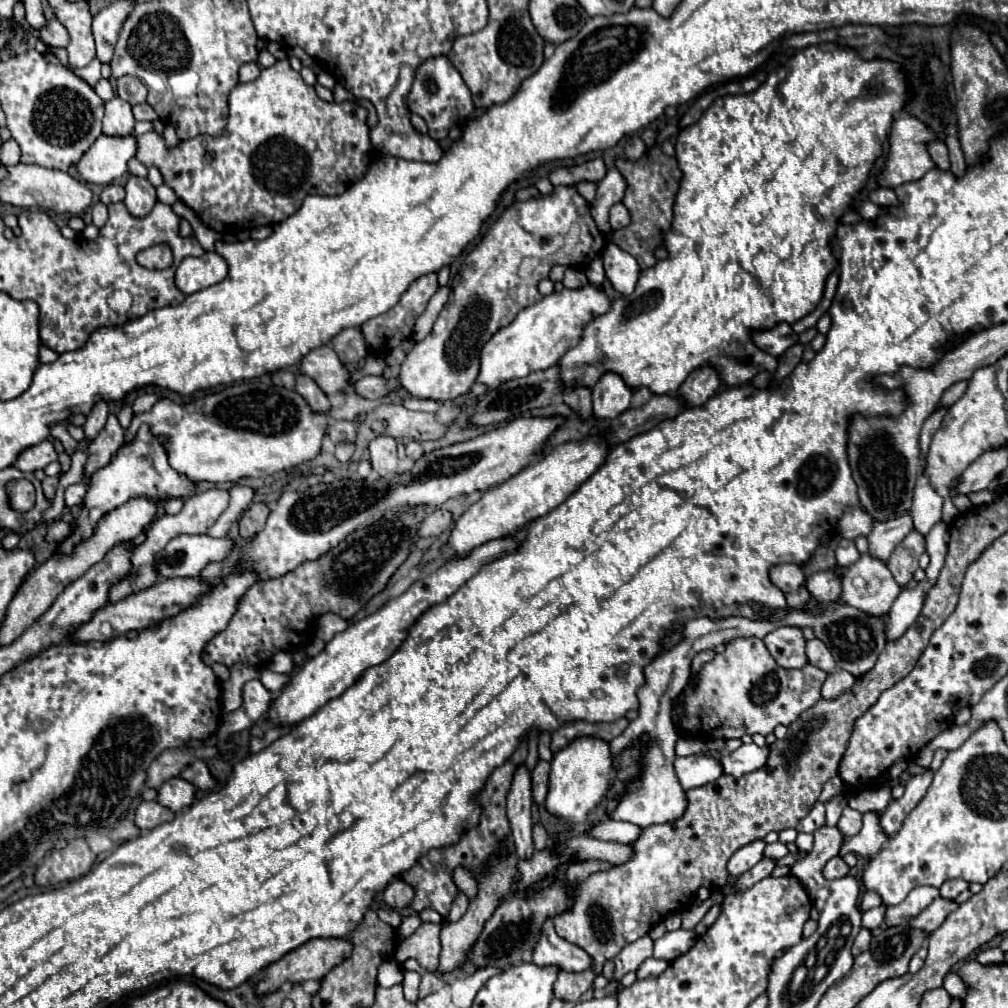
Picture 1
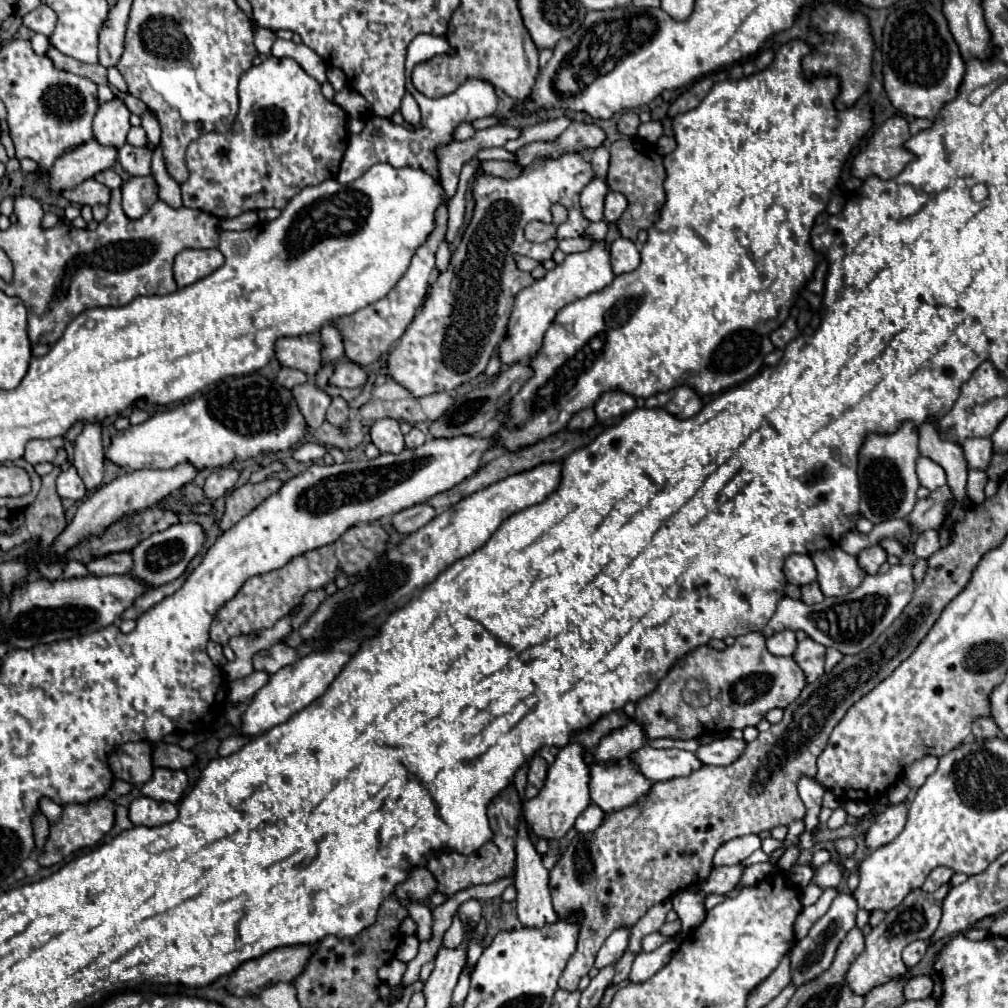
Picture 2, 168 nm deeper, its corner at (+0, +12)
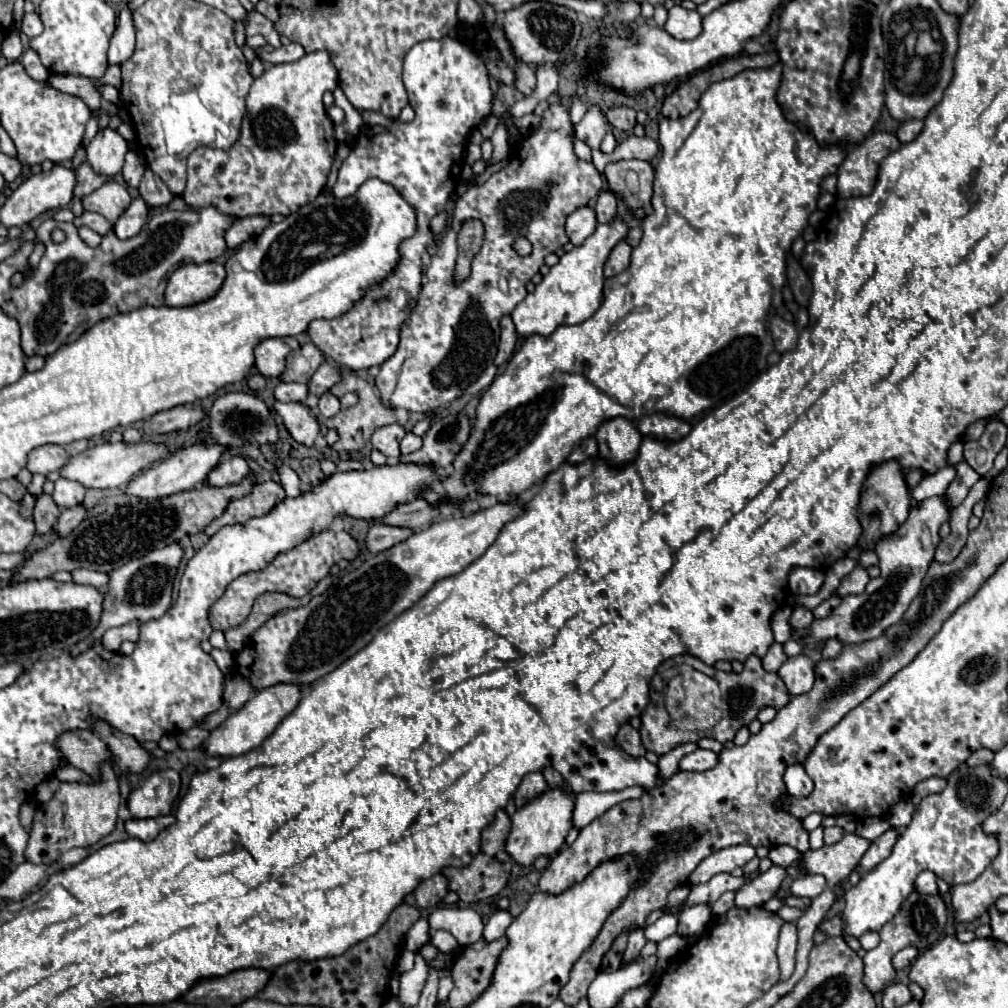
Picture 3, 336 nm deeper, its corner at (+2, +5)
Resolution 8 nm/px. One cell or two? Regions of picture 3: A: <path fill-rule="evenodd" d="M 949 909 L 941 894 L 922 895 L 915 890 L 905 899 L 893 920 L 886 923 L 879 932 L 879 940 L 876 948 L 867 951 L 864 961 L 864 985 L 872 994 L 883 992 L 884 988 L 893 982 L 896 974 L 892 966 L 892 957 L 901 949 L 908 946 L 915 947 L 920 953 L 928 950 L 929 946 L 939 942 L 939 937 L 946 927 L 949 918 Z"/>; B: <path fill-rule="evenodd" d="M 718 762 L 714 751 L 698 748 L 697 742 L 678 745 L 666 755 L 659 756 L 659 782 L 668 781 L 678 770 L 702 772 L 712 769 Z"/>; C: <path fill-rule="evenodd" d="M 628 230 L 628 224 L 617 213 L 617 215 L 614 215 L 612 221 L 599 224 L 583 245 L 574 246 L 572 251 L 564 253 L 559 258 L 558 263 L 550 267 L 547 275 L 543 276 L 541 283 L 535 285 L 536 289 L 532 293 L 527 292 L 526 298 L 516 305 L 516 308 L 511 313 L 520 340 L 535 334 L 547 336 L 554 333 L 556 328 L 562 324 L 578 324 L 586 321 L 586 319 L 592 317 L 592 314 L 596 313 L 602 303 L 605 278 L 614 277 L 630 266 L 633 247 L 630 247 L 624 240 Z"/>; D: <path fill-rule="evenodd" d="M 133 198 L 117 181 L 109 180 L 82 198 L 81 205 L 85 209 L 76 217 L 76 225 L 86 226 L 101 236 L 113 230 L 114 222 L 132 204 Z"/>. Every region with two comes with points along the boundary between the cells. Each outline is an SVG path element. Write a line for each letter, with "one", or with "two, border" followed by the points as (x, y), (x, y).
A: one
B: two, border (699, 748), (686, 754), (678, 762), (679, 769)
C: two, border (623, 240), (620, 240), (611, 249), (603, 264), (602, 272), (605, 277)
D: two, border (84, 210), (99, 212), (113, 223)

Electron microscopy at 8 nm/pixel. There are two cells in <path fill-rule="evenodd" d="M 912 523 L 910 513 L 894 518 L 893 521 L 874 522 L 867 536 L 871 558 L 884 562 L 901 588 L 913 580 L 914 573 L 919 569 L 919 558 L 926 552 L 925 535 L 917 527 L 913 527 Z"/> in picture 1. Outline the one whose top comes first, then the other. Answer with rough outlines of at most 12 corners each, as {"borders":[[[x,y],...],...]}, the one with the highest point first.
{"borders":[[[910,513],[874,522],[867,536],[871,558],[886,563],[906,537]],[[912,526],[885,563],[901,588],[913,580],[926,552]]]}

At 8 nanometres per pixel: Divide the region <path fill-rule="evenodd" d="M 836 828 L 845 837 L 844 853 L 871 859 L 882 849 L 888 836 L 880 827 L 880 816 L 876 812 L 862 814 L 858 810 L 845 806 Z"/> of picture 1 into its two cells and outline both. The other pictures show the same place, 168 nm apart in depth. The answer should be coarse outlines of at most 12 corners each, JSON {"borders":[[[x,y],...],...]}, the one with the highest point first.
{"borders":[[[846,805],[836,823],[845,839],[863,826],[861,812]],[[876,812],[862,816],[856,836],[843,842],[844,853],[871,859],[888,836]]]}

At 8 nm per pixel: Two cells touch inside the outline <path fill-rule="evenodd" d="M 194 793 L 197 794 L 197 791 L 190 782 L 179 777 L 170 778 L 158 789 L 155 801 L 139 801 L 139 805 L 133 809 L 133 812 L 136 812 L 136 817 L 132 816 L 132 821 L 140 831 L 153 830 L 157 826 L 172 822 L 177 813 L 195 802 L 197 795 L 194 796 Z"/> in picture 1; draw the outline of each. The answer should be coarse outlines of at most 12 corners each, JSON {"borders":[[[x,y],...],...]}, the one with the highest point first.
{"borders":[[[170,778],[155,802],[177,814],[195,802],[190,782]],[[139,801],[132,821],[140,831],[175,819],[155,801]]]}

